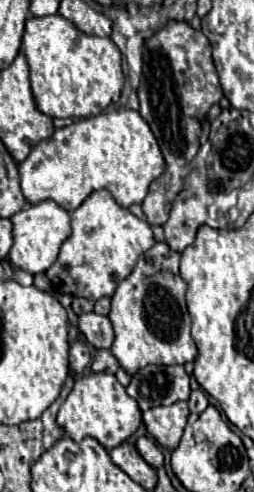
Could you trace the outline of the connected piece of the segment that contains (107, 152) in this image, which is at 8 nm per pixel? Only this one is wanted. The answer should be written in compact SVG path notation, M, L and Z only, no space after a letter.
M124 108L58 128L48 140L36 144L18 168L24 198L30 204L54 200L72 212L94 190L108 190L124 208L140 204L148 186L164 172L164 158L146 120L136 110Z

